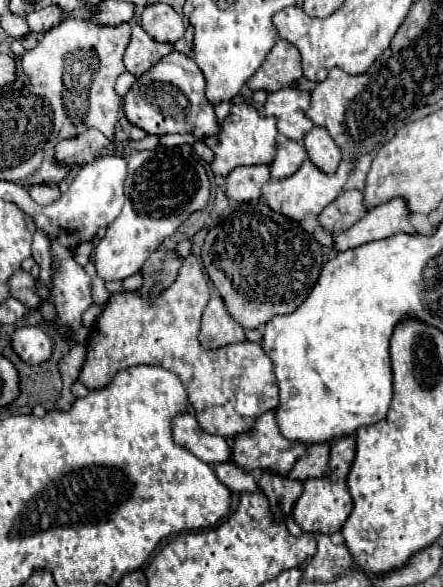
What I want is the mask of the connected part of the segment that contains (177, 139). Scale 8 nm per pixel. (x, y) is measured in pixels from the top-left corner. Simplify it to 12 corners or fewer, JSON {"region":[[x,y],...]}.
{"region":[[168,134],[160,136],[160,143],[174,147],[201,141],[192,134]]}

